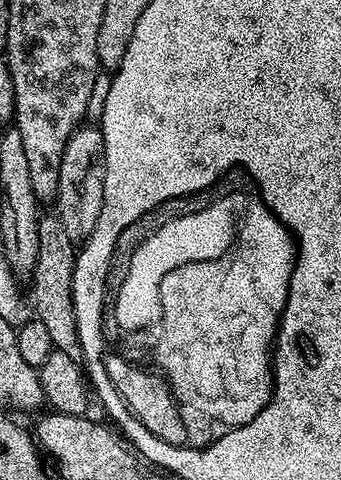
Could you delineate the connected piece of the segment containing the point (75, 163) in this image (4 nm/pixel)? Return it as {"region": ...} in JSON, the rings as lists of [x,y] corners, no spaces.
{"region":[[[99,126],[77,127],[70,141],[66,141],[66,149],[62,153],[62,173],[58,173],[58,193],[54,200],[55,214],[60,216],[72,243],[83,244],[90,233],[94,233],[94,225],[98,225],[98,217],[102,217],[105,177],[106,149]]]}

